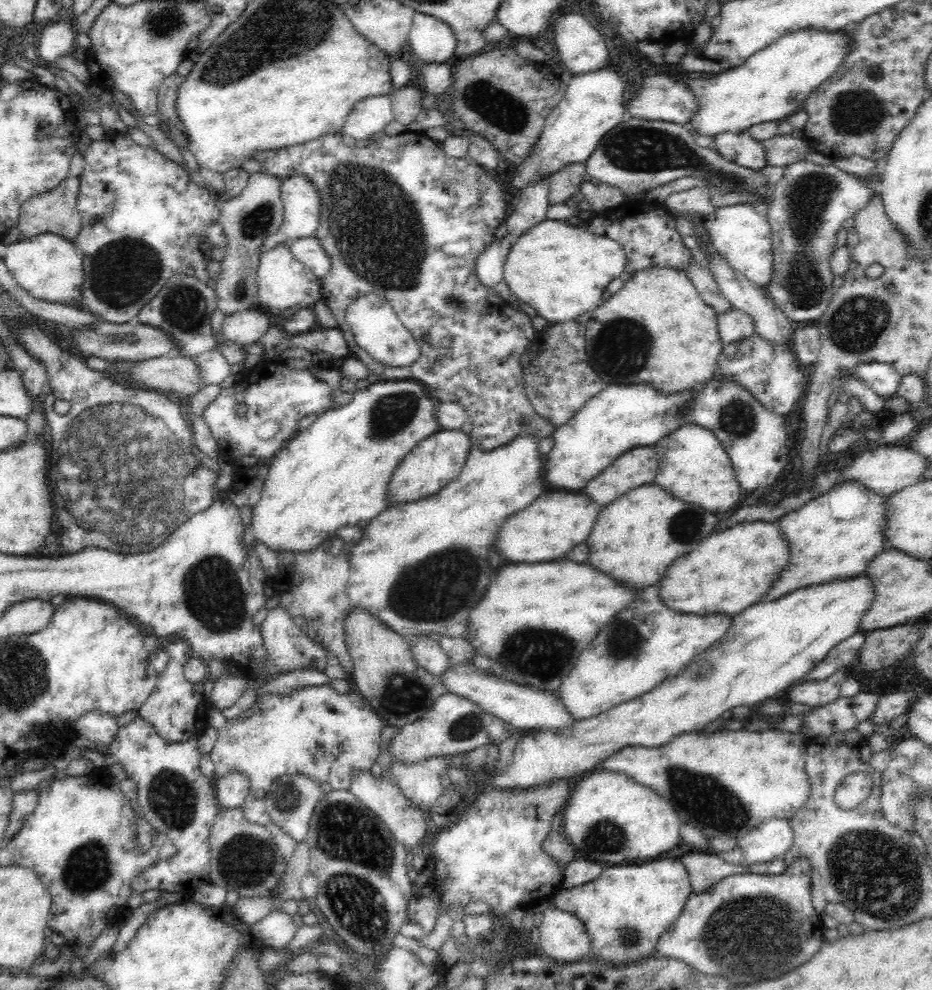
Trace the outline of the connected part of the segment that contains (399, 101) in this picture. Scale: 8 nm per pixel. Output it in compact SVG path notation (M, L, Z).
M412 86L392 90L389 98L391 99L393 120L406 127L414 122L422 110L424 94L423 90L412 88Z

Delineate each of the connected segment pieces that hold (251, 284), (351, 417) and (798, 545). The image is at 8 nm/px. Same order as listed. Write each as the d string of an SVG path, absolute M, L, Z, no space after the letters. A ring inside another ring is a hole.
M264 171L250 173L246 188L235 197L224 197L217 202L220 210L218 222L223 226L226 235L226 249L223 261L220 262L222 272L212 284L217 296L217 308L224 314L234 314L242 310L252 309L257 300L256 271L259 265L259 246L267 236L275 233L284 220L284 206L280 198L281 178Z
M414 379L374 380L366 389L354 393L353 399L347 405L337 409L328 409L321 413L309 428L299 431L271 457L268 474L264 480L264 486L260 490L260 500L252 506L251 525L242 532L242 546L245 548L245 553L254 553L256 556L255 547L252 546L252 542L255 540L263 542L271 550L276 551L277 556L280 552L312 552L319 548L327 538L333 537L342 526L364 527L372 518L376 518L380 512L384 512L390 506L386 496L388 496L388 484L390 484L390 478L392 478L392 472L396 470L396 466L399 466L404 456L416 444L440 430L438 421L436 421L436 404L435 398L424 392L424 385Z
M842 481L797 510L784 513L778 519L778 527L789 547L789 562L770 591L758 601L776 602L800 588L810 588L818 584L830 584L830 582L848 582L864 574L873 559L885 550L884 508L886 508L886 497L868 491L868 488L862 487L856 481Z

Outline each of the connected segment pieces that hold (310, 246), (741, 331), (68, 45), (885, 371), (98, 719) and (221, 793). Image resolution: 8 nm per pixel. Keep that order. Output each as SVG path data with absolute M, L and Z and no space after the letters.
M304 237L288 242L286 247L290 247L294 259L300 261L305 267L313 270L313 273L320 279L326 276L332 268L332 261L320 241L316 237Z
M732 307L728 312L718 313L718 335L722 344L730 344L754 334L754 319L746 312Z
M55 21L50 24L49 31L40 36L37 47L41 62L52 65L63 54L74 54L76 33L72 31L70 23Z
M863 362L854 368L856 376L864 381L874 392L895 401L895 394L902 375L888 363Z
M92 709L77 716L71 732L96 743L100 751L106 752L107 746L112 742L118 729L118 722L114 715Z
M242 771L229 772L214 778L214 791L220 809L238 808L250 794L250 777Z

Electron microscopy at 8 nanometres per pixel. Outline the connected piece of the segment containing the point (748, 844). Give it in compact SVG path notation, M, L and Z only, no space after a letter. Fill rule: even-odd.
M770 818L736 840L736 846L719 857L732 864L749 865L782 858L793 845L794 834L789 819Z

